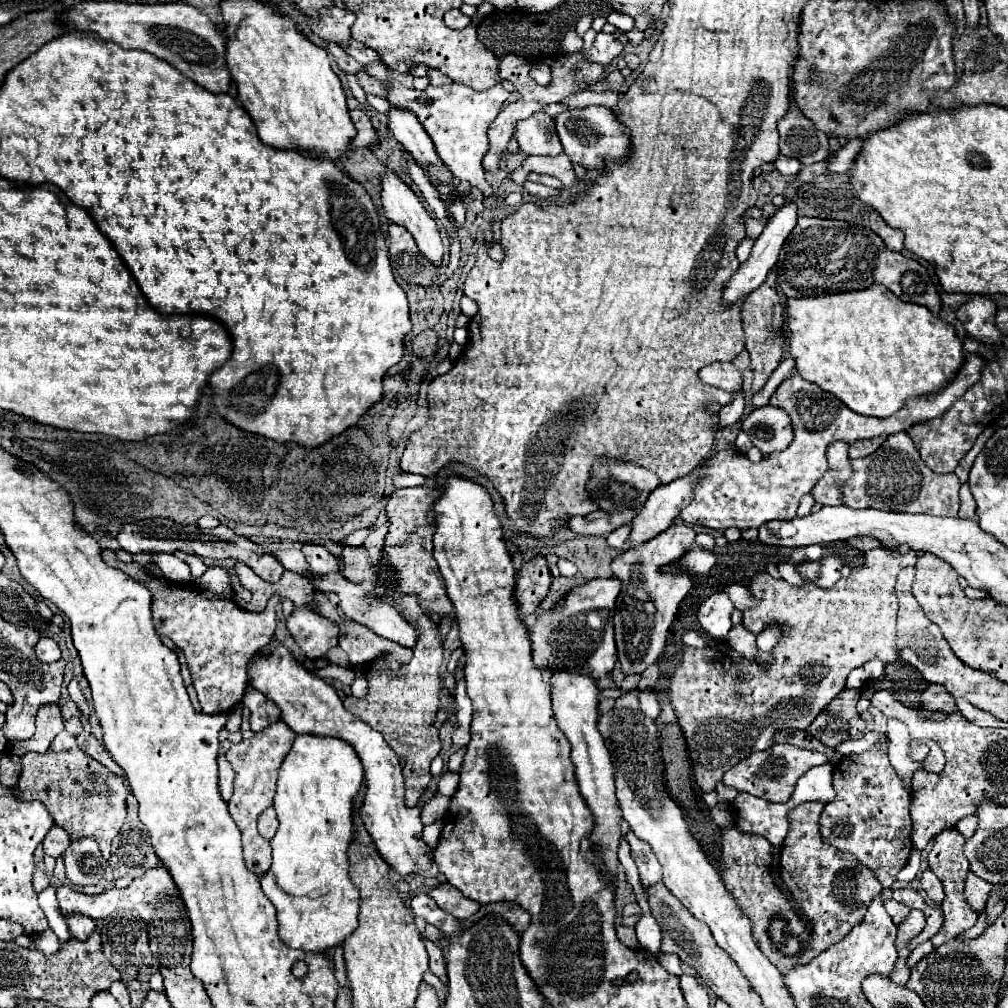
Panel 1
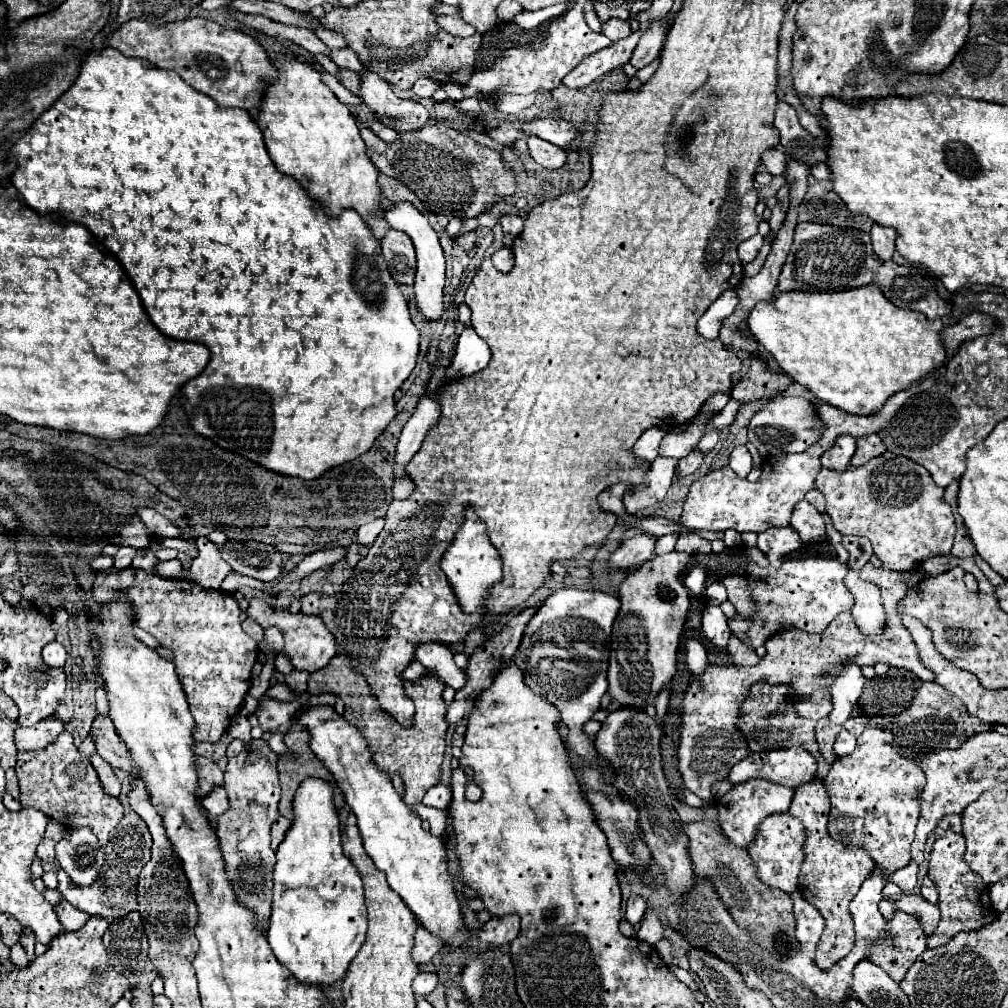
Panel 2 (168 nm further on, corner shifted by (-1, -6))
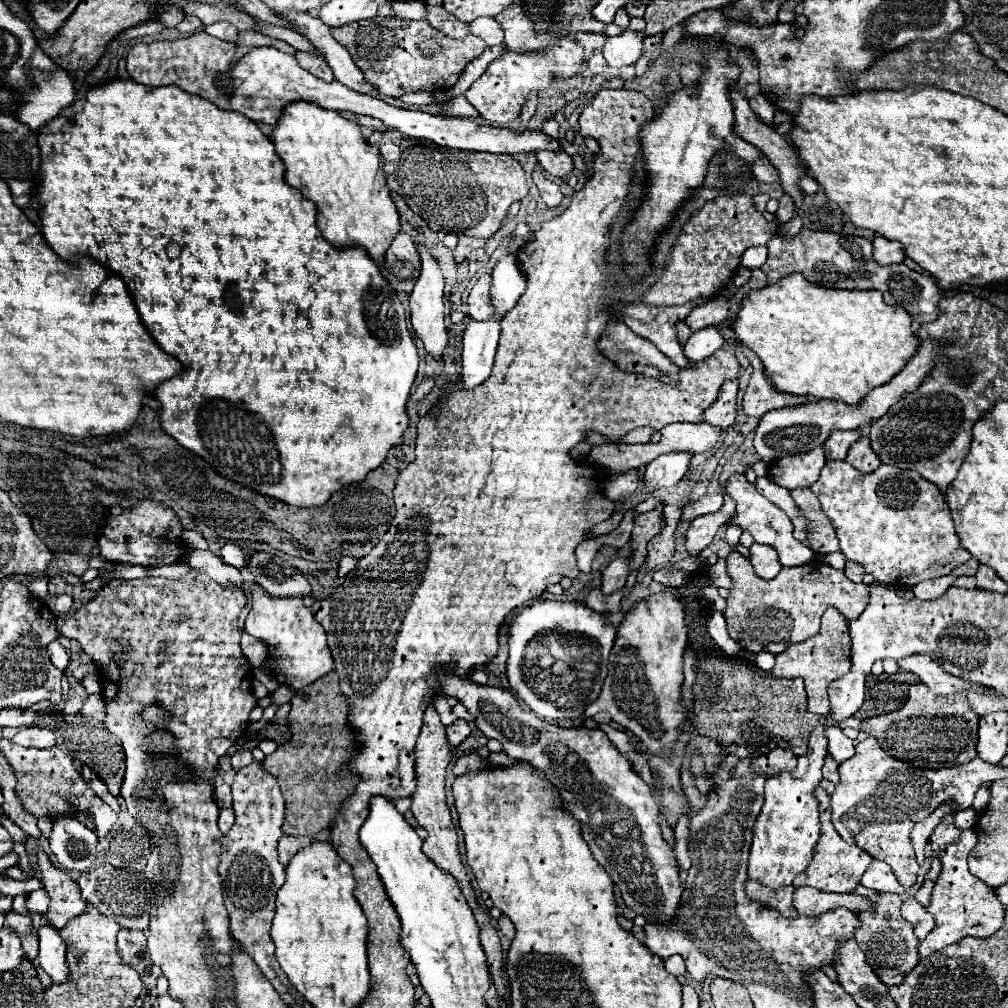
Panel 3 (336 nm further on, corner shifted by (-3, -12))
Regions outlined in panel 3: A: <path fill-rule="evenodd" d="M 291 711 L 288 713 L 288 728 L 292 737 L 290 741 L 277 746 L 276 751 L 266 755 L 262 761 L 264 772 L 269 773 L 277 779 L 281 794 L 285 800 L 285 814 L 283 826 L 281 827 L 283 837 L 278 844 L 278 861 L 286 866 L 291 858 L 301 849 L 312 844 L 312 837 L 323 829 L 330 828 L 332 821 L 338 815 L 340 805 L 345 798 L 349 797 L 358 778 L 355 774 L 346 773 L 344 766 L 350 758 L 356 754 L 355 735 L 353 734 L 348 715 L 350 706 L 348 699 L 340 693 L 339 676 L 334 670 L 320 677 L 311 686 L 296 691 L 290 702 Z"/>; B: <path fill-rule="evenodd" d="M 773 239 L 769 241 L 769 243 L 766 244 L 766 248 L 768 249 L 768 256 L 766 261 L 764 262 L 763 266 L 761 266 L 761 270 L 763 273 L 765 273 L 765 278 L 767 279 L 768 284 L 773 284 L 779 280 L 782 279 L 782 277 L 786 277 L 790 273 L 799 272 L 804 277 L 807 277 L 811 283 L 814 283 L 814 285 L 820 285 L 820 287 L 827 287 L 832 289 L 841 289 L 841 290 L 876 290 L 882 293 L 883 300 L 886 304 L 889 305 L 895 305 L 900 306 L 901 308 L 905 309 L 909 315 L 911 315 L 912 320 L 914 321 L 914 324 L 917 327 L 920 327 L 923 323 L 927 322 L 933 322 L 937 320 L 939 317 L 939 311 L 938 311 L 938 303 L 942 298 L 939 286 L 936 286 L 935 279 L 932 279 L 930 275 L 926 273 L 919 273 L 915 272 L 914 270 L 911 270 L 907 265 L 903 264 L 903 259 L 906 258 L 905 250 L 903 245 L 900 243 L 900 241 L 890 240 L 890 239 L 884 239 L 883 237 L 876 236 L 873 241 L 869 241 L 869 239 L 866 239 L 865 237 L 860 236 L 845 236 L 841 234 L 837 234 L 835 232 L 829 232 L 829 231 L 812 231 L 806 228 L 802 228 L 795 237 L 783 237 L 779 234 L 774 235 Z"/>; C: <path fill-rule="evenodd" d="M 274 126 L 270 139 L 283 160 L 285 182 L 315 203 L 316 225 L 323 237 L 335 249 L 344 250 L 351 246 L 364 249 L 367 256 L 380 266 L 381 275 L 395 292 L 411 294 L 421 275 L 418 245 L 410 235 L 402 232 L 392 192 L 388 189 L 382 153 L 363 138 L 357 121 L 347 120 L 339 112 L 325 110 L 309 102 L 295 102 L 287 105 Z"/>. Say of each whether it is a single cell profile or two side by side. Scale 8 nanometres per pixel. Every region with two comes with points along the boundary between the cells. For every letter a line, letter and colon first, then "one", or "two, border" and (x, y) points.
A: two, border (283, 834), (306, 835), (311, 838)
B: two, border (872, 241), (871, 254), (877, 262), (883, 265), (902, 263)
C: two, border (401, 232), (390, 242), (384, 254), (383, 264), (380, 266)

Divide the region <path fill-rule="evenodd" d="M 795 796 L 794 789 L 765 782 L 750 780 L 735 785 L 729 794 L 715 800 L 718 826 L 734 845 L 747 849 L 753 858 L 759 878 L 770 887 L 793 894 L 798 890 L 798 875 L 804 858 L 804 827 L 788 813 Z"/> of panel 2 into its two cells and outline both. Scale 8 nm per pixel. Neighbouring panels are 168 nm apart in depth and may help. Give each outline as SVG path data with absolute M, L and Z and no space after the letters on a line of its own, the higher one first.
M750 780L741 785L735 785L729 794L715 800L719 810L718 826L734 845L748 849L749 845L754 843L762 820L768 819L771 815L788 812L793 796L795 796L794 789L768 783L765 780Z
M788 812L771 815L768 819L762 820L754 843L749 845L747 852L753 858L759 878L765 885L781 889L787 894L793 894L798 890L798 875L804 858L804 841L804 827Z

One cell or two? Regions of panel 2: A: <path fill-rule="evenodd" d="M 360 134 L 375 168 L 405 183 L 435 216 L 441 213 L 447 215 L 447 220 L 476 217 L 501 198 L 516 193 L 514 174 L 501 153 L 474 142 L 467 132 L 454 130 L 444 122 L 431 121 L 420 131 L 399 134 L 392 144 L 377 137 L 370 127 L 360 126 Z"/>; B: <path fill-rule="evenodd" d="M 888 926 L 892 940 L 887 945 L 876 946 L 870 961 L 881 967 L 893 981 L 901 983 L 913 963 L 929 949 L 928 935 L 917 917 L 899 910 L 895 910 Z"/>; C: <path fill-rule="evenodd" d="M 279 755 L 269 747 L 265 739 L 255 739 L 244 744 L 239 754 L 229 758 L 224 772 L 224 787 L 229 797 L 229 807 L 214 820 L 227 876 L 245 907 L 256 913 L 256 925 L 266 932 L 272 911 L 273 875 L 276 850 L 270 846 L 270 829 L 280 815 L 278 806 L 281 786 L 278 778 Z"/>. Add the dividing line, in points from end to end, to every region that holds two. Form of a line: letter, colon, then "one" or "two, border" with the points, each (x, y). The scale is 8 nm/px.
A: one
B: one
C: one

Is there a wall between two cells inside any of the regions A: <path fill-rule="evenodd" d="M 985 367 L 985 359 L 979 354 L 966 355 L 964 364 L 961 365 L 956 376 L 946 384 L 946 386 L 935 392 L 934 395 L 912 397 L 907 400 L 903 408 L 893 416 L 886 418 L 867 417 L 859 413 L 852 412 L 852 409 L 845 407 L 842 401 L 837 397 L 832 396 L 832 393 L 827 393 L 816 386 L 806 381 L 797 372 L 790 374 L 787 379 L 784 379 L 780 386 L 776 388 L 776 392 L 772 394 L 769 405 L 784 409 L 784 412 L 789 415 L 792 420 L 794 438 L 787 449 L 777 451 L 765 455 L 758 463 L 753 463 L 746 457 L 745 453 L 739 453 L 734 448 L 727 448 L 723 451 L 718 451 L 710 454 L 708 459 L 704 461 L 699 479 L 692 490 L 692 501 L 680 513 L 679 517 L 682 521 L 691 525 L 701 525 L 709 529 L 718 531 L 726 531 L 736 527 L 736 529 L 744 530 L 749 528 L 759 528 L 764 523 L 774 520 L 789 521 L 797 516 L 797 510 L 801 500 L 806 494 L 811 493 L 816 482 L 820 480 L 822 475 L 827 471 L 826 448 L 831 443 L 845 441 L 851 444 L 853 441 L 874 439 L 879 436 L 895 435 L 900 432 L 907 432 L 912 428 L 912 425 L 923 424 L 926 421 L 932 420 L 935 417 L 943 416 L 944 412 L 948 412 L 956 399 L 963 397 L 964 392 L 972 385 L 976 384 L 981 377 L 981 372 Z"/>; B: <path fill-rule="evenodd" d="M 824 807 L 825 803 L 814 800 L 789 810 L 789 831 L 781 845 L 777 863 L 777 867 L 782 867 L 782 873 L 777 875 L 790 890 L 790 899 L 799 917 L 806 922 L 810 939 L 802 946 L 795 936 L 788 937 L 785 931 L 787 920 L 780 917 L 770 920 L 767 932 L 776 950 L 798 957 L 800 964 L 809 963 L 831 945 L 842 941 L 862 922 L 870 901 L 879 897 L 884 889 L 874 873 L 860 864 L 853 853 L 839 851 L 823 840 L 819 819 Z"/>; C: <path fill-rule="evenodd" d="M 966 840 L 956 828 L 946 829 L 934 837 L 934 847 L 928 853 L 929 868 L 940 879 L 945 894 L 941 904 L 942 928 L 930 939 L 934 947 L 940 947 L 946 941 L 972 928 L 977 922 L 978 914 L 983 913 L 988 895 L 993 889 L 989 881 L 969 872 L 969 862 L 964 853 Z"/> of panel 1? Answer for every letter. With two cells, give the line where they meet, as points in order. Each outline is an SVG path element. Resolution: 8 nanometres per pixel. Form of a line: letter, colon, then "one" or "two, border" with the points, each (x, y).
A: one
B: one
C: two, border (969, 872), (964, 882), (964, 895), (966, 903), (977, 914)

